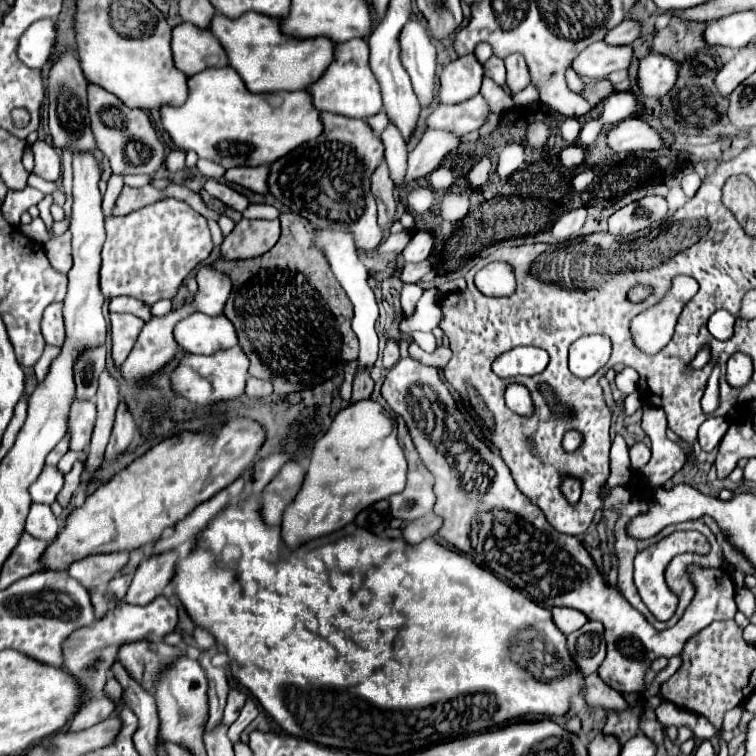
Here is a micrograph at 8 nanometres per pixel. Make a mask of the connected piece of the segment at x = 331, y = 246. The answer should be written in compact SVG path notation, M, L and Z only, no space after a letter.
M315 229L315 237L313 237L313 245L315 249L321 249L321 253L325 253L325 259L329 261L329 267L335 275L335 279L341 283L341 287L347 291L353 307L355 307L355 317L351 321L351 327L359 339L359 357L357 357L357 369L371 369L377 359L377 331L375 331L375 321L379 317L379 309L377 309L377 301L375 295L367 283L367 269L365 265L359 261L357 255L357 247L353 237L349 237L349 233L333 233L333 229Z

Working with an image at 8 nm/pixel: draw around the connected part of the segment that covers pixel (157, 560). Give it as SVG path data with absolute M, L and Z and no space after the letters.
M173 549L161 555L151 555L145 561L141 561L125 595L127 603L147 605L155 597L159 597L175 575L177 559L177 551Z

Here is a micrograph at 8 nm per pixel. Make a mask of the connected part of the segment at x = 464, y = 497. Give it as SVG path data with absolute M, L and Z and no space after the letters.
M411 357L399 359L391 367L391 373L387 373L381 393L395 415L403 417L423 467L433 475L433 491L437 497L433 511L443 519L437 537L469 555L477 565L491 569L491 573L515 589L527 591L529 597L543 607L573 607L583 611L589 619L601 621L605 625L607 657L599 667L599 677L615 691L641 693L647 687L645 673L657 657L669 659L679 655L689 637L697 635L713 621L733 619L737 613L733 599L735 585L728 571L723 574L721 569L689 567L695 585L691 605L675 627L655 631L653 625L621 597L617 587L613 589L601 579L599 569L577 537L555 533L551 525L545 523L543 511L513 483L505 461L471 433L471 427L457 411L449 387L435 367L421 365Z

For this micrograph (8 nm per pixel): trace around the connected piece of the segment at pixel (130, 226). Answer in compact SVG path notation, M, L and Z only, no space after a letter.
M173 197L159 199L123 217L105 217L105 231L107 231L107 239L101 251L101 293L105 299L127 295L147 305L153 305L159 299L171 299L181 287L183 279L199 263L203 263L213 249L207 219L197 211L193 211L185 201Z

